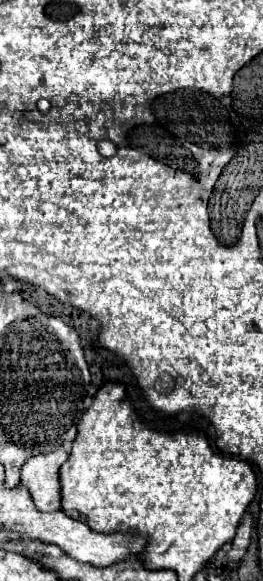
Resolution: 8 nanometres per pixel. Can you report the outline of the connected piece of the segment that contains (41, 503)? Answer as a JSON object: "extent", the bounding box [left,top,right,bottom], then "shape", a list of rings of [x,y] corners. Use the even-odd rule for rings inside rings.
{"extent":[22,447,68,511],"shape":[[[58,447],[52,453],[40,453],[30,457],[22,467],[22,485],[28,487],[36,507],[40,511],[60,511],[60,465],[68,453]]]}

